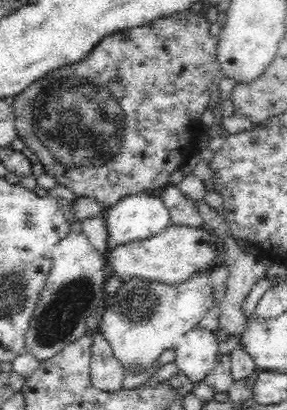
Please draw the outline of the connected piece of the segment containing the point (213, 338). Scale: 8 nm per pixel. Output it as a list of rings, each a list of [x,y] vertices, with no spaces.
[[[206,329],[188,331],[177,341],[174,349],[176,365],[181,374],[189,377],[193,386],[205,382],[219,355],[217,335]]]

